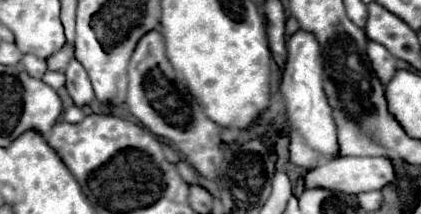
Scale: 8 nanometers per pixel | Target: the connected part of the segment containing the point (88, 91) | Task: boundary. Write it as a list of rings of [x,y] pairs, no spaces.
[[[73,58],[65,71],[66,82],[65,88],[69,92],[69,96],[73,98],[75,106],[85,106],[89,104],[95,94],[93,94],[93,86],[91,86],[90,79],[83,66]]]

